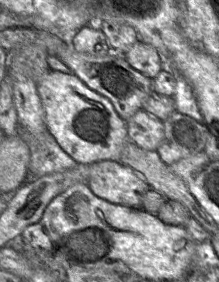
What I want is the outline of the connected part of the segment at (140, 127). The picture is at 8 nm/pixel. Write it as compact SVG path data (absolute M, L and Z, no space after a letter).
M143 109L126 121L127 138L140 148L156 151L164 139L163 122Z

